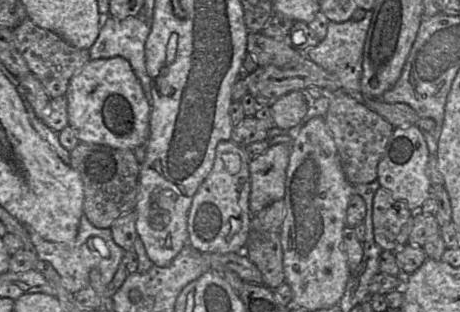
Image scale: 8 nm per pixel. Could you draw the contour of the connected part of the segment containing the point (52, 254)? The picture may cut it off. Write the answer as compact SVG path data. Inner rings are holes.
M85 214L80 218L75 239L69 243L46 241L35 231L27 230L30 240L36 249L38 259L49 262L61 277L65 288L74 295L79 290L90 285L89 272L94 268L100 272L103 283L109 285L125 253L125 251L114 242L110 228L97 228L87 219ZM93 237L100 237L105 241L110 251L109 257L104 258L99 254L93 244Z

